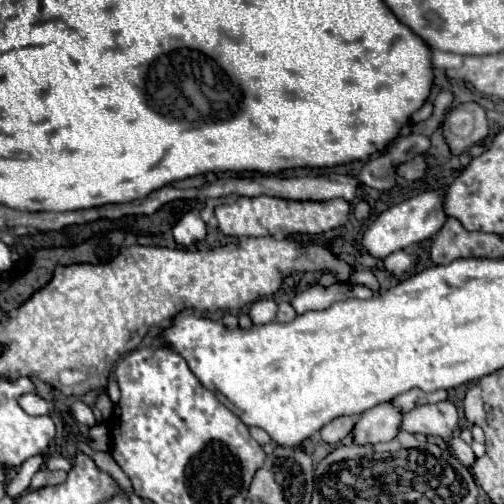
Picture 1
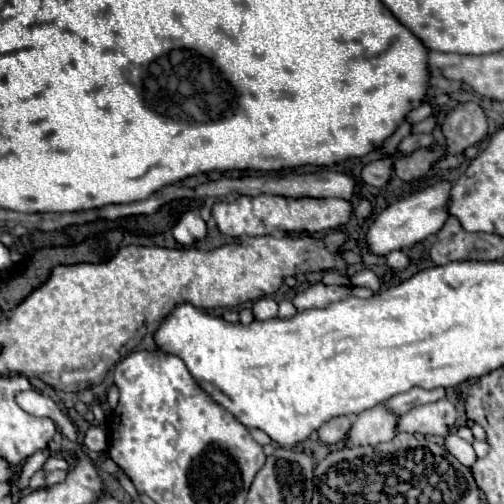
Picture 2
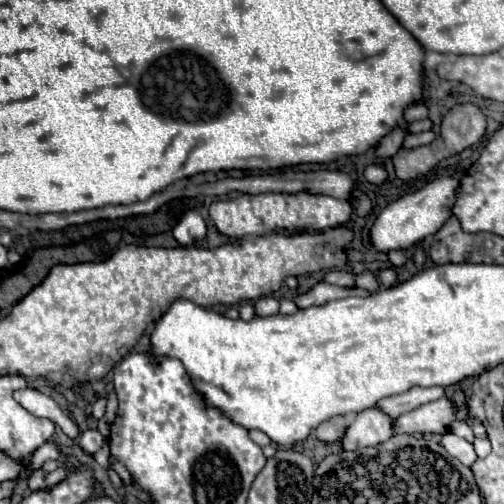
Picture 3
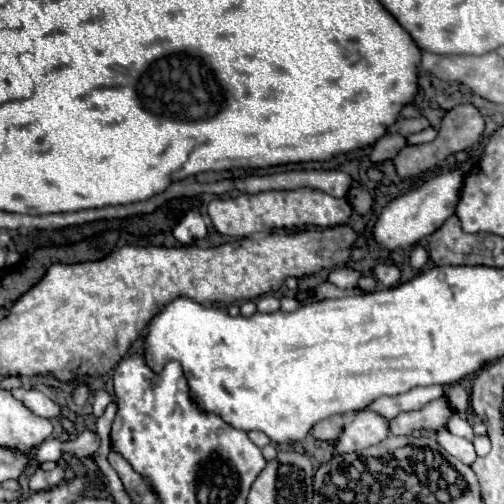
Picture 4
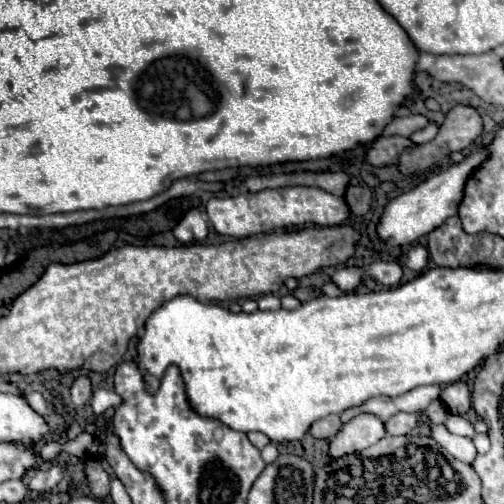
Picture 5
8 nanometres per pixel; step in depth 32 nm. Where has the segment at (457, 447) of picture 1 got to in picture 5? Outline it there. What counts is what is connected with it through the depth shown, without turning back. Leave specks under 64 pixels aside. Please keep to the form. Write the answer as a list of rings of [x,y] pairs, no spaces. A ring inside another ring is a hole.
[[[438,424],[438,426],[430,426],[432,430],[432,438],[442,446],[446,448],[454,458],[458,458],[460,462],[464,464],[472,464],[474,458],[476,458],[476,448],[472,444],[470,438],[462,438],[462,436],[456,436],[452,432],[446,430],[444,424]]]

